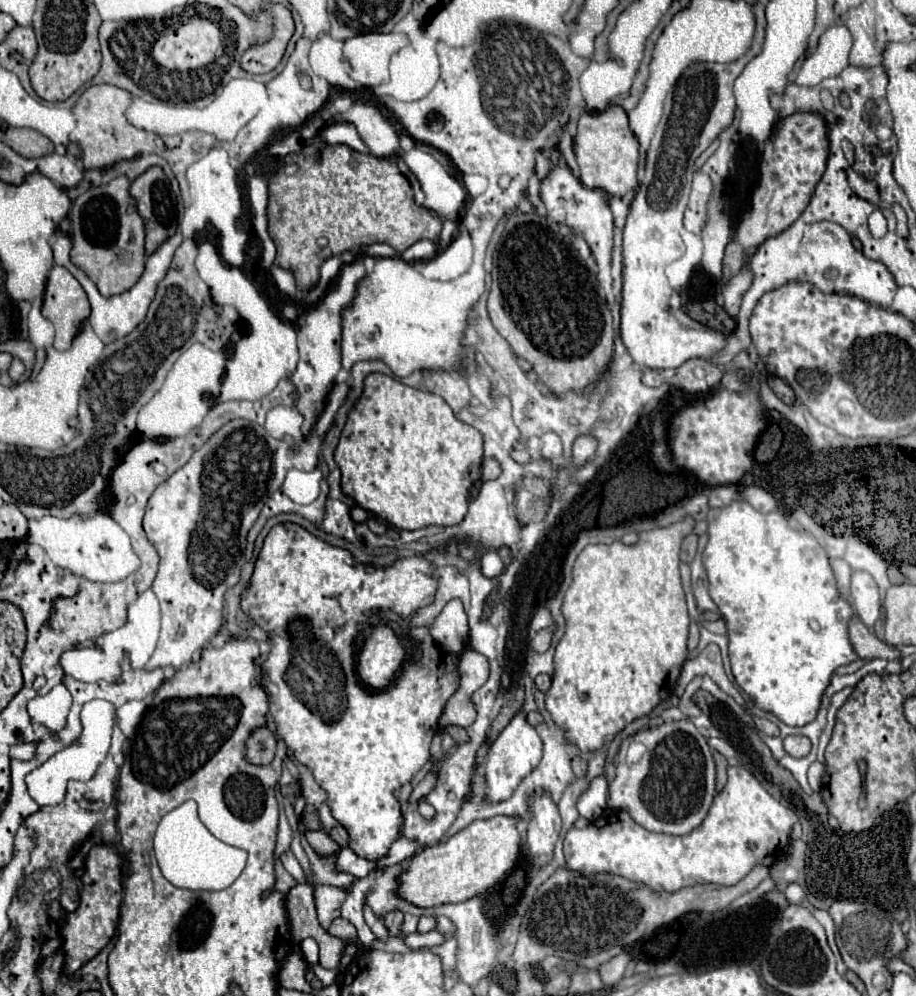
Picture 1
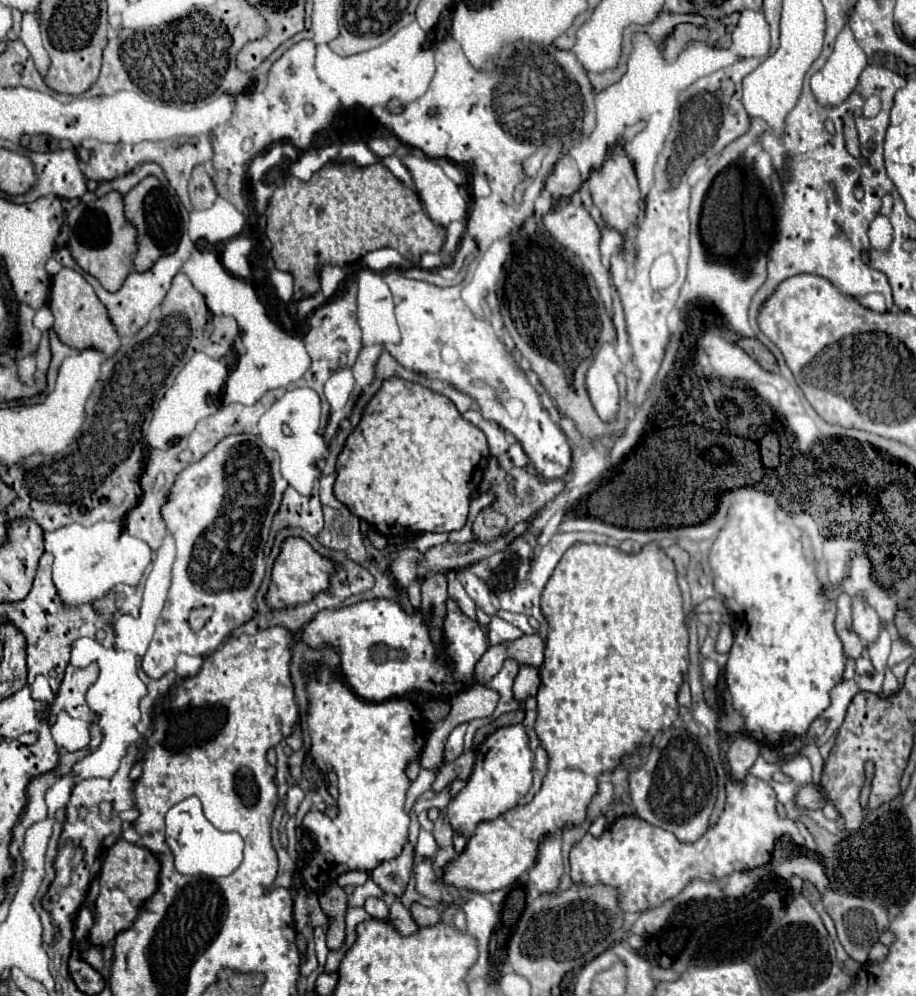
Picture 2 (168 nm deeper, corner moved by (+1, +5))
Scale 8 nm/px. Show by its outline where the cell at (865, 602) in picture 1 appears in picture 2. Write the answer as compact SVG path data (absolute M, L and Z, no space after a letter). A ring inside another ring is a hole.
M853 598L853 632L861 638L861 642L865 646L877 642L879 630L881 630L881 620L877 612L861 598Z

